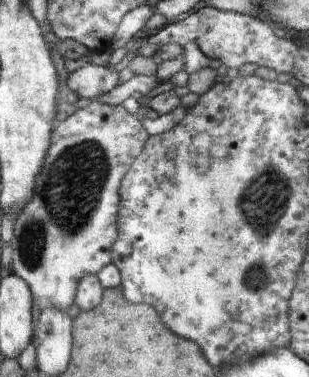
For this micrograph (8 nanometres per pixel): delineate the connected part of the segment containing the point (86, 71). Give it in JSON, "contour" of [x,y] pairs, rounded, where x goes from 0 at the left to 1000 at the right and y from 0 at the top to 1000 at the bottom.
{"contour":[[[282,162],[262,180],[239,188],[210,220],[236,244],[256,249],[262,260],[294,260],[294,265],[311,265],[307,260],[314,260],[314,255],[359,244],[366,233],[379,233],[379,228],[401,218],[395,194],[372,191],[372,186],[359,183],[366,183],[359,175],[314,175],[314,170],[298,170]]]}

